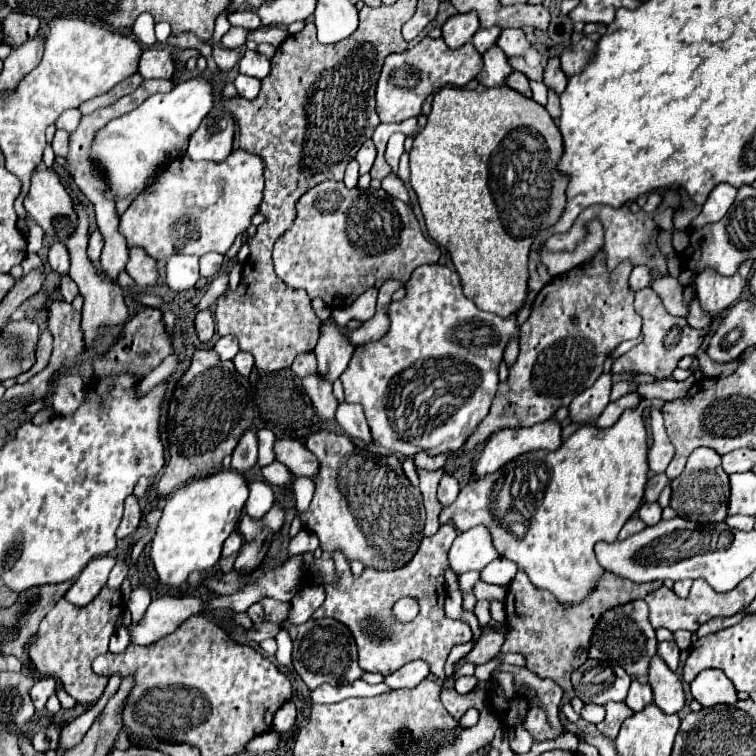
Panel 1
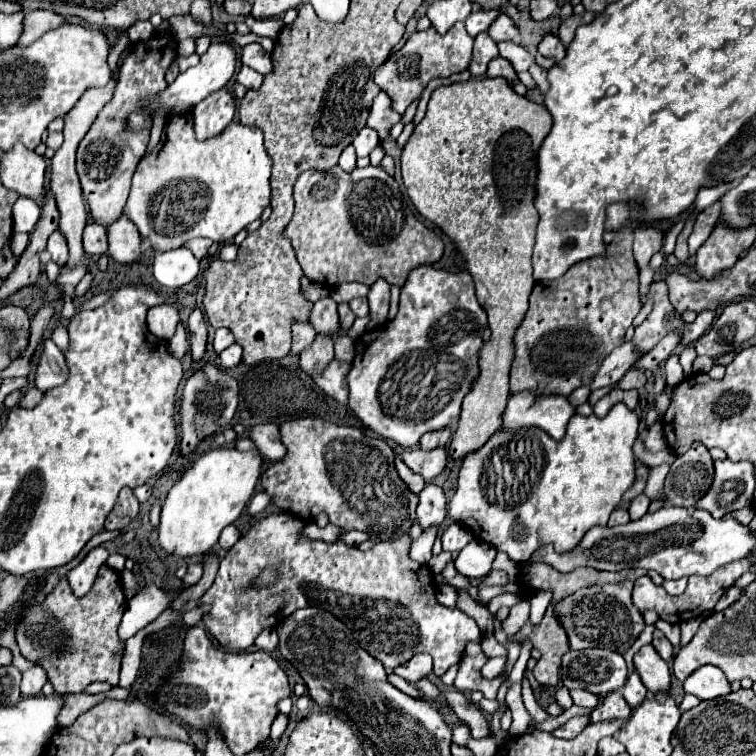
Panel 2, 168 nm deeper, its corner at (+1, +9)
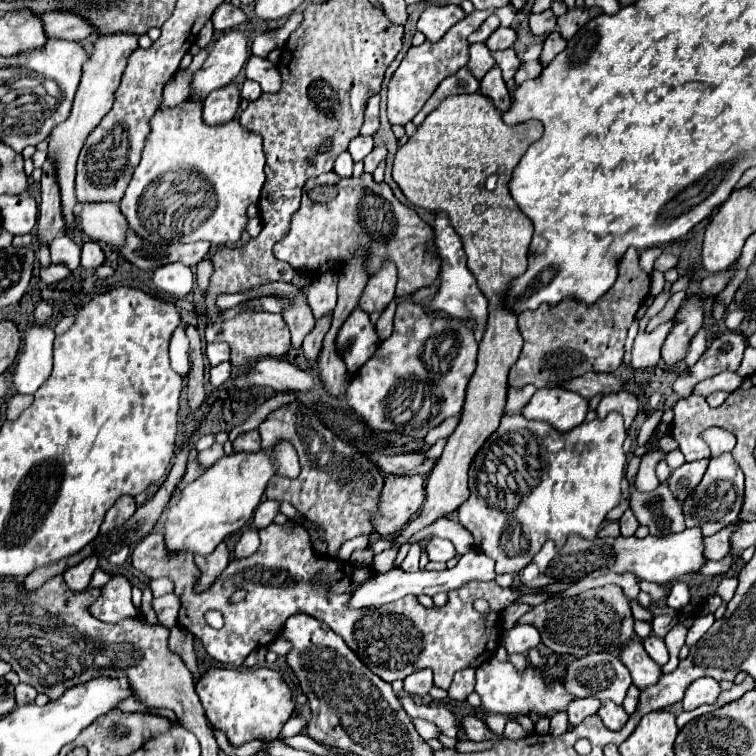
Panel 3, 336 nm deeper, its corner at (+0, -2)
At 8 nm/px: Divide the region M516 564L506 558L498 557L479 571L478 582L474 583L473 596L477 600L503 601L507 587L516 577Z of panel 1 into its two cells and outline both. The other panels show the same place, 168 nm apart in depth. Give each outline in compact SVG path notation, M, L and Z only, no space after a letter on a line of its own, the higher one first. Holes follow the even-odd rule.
M498 557L479 571L479 580L487 584L508 587L512 579L516 577L518 569L513 562Z
M478 579L478 582L474 583L473 596L477 600L486 601L503 601L507 594L507 587L487 584Z

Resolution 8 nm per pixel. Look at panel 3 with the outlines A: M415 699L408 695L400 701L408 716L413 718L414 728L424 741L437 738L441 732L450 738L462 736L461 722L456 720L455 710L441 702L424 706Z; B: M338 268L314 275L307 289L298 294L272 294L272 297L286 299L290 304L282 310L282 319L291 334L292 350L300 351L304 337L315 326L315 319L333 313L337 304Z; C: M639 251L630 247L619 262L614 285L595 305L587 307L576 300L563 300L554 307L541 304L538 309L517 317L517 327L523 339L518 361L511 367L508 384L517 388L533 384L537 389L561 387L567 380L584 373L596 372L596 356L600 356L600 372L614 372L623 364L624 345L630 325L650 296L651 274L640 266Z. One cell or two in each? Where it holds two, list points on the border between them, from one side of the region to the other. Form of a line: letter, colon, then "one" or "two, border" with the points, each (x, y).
A: two, border (413, 719), (419, 717), (429, 720), (439, 732)
B: two, border (306, 290), (306, 300), (314, 319)
C: one

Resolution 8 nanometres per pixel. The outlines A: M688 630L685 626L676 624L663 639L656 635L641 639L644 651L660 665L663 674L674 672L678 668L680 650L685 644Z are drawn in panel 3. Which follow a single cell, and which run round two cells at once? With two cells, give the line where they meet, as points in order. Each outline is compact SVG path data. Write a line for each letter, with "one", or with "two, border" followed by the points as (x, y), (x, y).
A: two, border (663, 638), (663, 643), (668, 652), (668, 660), (661, 667)

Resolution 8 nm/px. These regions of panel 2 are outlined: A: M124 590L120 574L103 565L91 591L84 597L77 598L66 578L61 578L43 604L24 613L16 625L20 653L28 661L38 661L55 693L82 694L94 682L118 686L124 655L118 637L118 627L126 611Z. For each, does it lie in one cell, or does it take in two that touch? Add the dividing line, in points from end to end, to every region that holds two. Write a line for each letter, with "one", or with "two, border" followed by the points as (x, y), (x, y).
A: one

